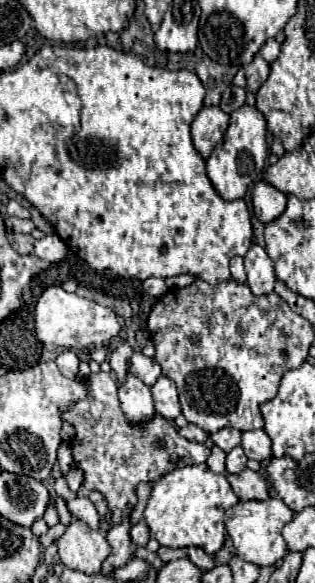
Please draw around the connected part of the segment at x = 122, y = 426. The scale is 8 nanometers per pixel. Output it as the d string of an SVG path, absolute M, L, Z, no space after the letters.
M91 372L87 378L81 378L81 384L85 386L87 396L73 402L69 410L63 410L61 420L75 428L75 438L71 442L73 464L83 472L83 486L87 490L99 490L105 496L111 510L111 524L125 522L127 514L133 512L137 504L135 488L139 482L153 482L175 468L207 460L209 448L205 444L179 436L177 428L159 414L139 426L127 422L127 418L123 418L117 384L111 374Z

